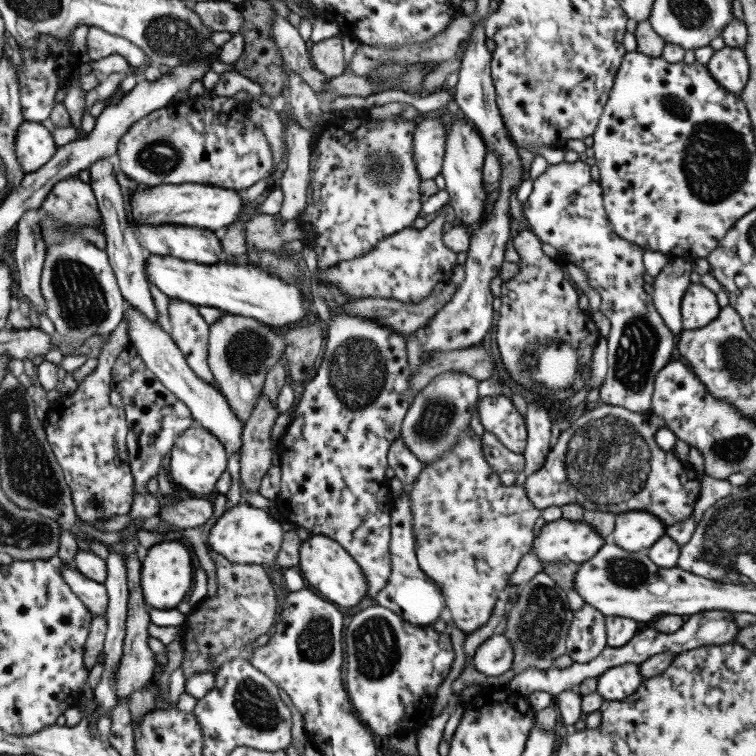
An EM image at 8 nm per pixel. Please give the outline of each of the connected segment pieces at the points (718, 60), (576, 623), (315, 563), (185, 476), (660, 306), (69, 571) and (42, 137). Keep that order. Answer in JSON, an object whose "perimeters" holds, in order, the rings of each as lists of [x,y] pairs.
{"perimeters":[[[[725,46],[714,51],[707,64],[713,79],[728,92],[739,95],[749,79],[750,65],[741,48]]],[[[586,603],[574,612],[565,644],[565,652],[573,662],[590,662],[607,646],[605,618],[596,607]]],[[[314,534],[302,541],[297,568],[305,578],[307,587],[336,605],[352,608],[358,606],[367,596],[368,581],[359,564],[341,547],[341,544],[327,536]]],[[[191,426],[175,441],[166,459],[168,474],[174,482],[194,494],[208,494],[216,488],[216,483],[226,469],[226,451],[222,443],[204,427]]],[[[671,257],[666,267],[654,280],[654,305],[674,334],[682,329],[681,302],[691,284],[692,264],[679,257]]],[[[57,560],[60,574],[71,591],[84,603],[84,606],[95,616],[104,617],[107,611],[108,593],[106,587],[99,582],[92,581],[75,567],[71,567],[61,560]]],[[[25,120],[17,130],[15,147],[18,162],[25,173],[36,172],[57,151],[54,135],[36,121]]]]}

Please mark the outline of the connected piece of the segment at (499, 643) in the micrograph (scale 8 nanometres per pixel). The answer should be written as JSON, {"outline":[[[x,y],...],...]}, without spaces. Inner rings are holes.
{"outline":[[[494,634],[486,639],[475,652],[472,662],[476,670],[483,672],[486,676],[496,677],[512,668],[514,660],[514,649],[512,643],[506,636]]]}

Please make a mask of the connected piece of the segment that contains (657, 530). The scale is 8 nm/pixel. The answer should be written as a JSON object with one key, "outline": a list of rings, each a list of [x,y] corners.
{"outline":[[[630,511],[615,516],[612,542],[630,552],[649,549],[666,535],[666,526],[660,518],[644,511]]]}

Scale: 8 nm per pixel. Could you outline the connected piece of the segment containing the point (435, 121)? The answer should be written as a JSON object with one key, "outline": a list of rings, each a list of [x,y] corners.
{"outline":[[[422,118],[413,136],[413,157],[421,180],[432,180],[441,174],[447,125],[442,118]]]}

